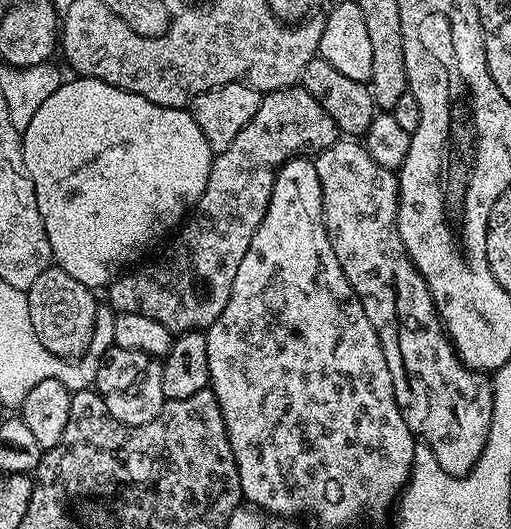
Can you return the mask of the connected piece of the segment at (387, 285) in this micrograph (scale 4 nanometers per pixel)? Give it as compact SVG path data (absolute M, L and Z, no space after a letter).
M339 138L327 150L317 153L315 163L319 186L323 190L323 214L331 250L335 250L343 274L347 282L351 282L383 346L383 358L387 358L387 370L391 370L399 410L414 437L432 450L439 466L450 475L465 476L480 458L488 440L493 421L493 385L486 373L468 367L457 357L453 341L437 315L427 282L405 249L397 229L397 211L401 201L398 173L375 162L367 148L353 138Z

